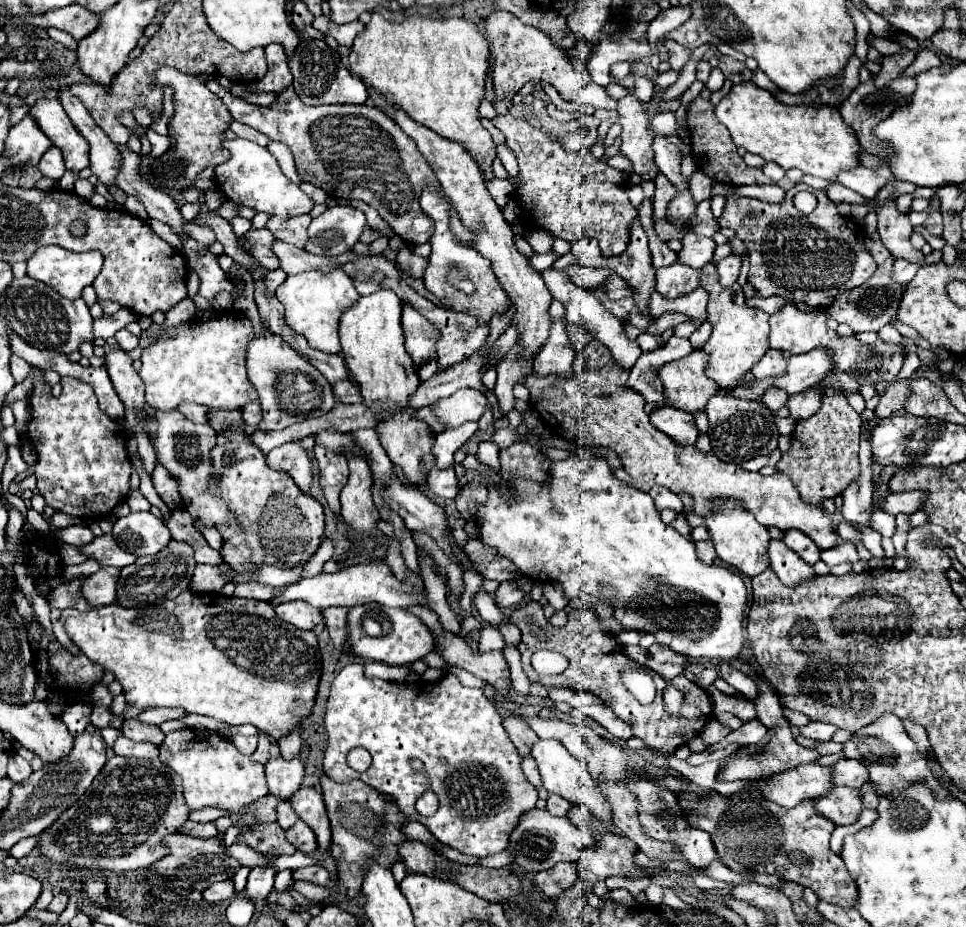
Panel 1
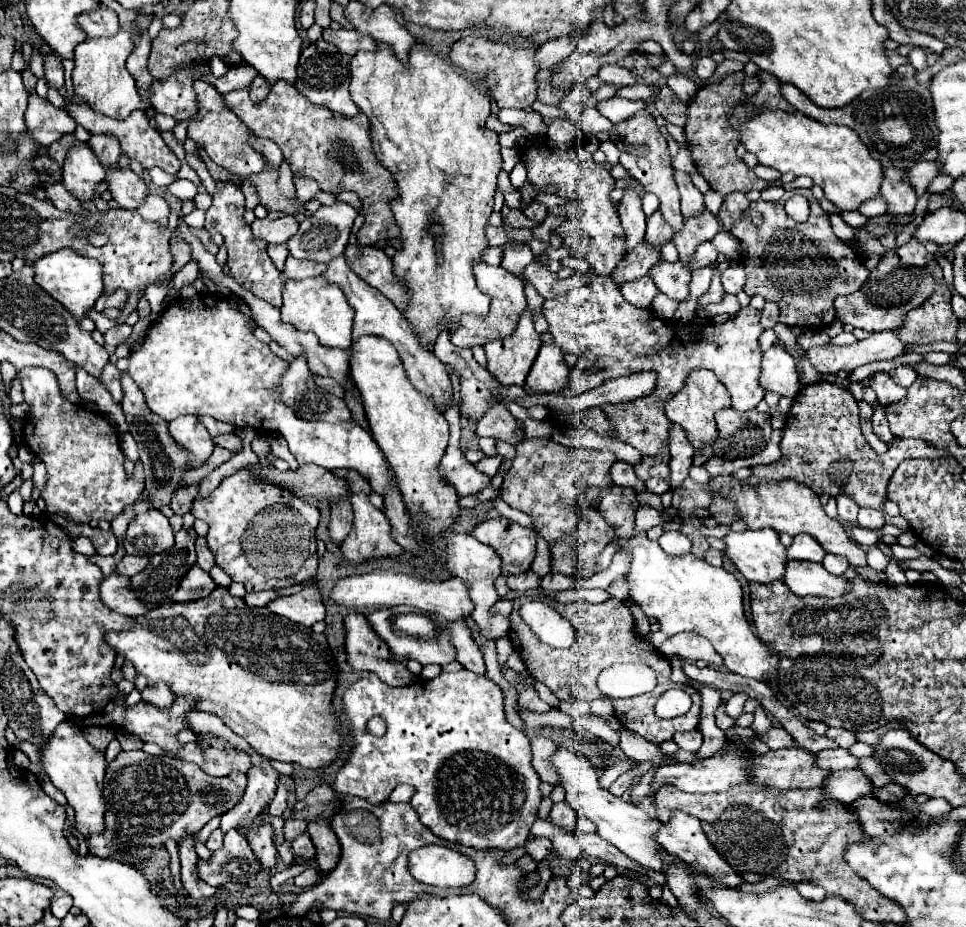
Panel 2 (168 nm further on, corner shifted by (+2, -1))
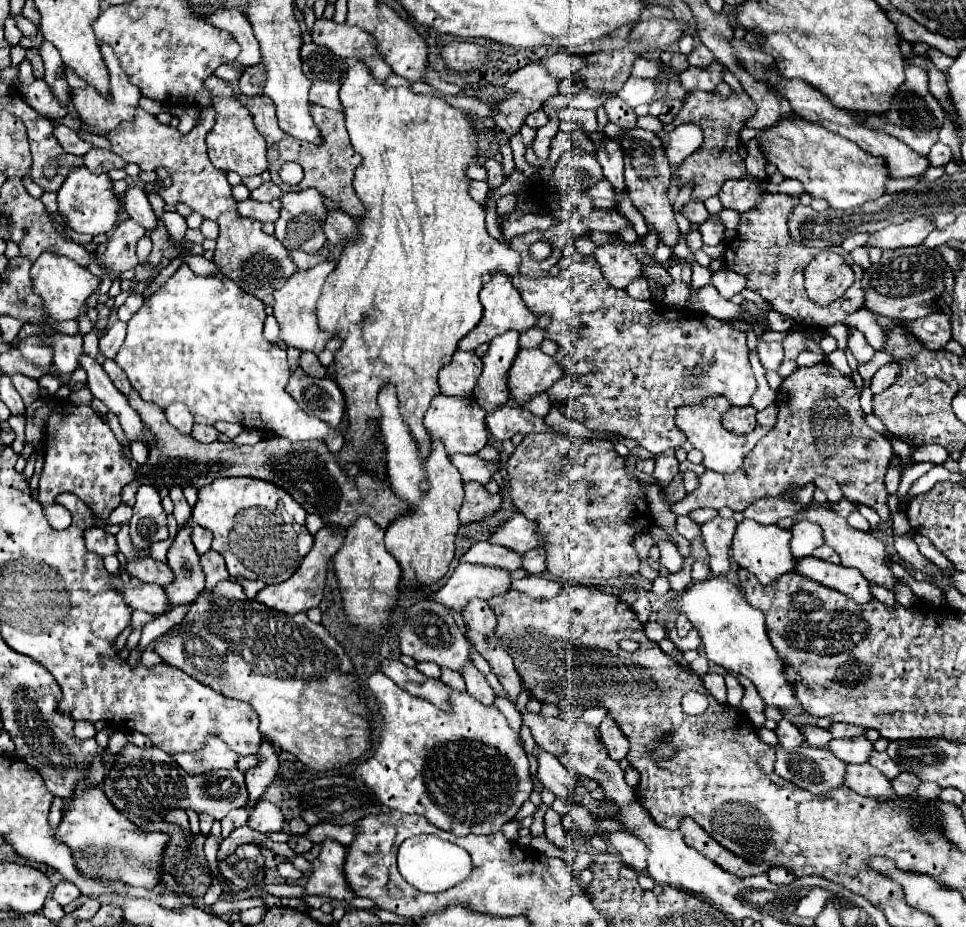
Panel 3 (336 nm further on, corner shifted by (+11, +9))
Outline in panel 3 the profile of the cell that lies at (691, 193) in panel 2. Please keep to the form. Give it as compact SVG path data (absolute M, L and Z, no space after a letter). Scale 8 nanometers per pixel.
M689 200L687 206L683 206L681 214L683 214L691 224L701 224L701 222L705 222L707 216L709 216L707 208L705 208L703 202L699 202L699 200Z

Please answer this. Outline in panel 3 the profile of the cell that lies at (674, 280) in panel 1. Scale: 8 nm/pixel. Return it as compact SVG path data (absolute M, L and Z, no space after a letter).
M707 220L703 224L697 226L697 230L701 232L701 238L707 246L717 246L721 244L723 240L723 234L725 234L725 226L719 222L719 220Z

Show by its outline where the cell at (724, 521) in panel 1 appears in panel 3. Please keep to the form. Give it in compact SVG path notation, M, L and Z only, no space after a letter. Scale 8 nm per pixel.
M743 520L735 528L731 556L741 568L755 574L761 584L771 584L775 578L779 578L785 572L791 572L795 566L795 558L789 552L789 540L791 540L789 530L783 530L775 524L759 524L753 520Z

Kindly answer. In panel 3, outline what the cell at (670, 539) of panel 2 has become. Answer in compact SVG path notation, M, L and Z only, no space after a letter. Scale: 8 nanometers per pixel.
M663 538L663 540L657 540L655 544L661 550L661 564L669 572L679 572L681 570L681 564L683 564L683 558L679 556L677 546L673 544L673 540L671 538Z

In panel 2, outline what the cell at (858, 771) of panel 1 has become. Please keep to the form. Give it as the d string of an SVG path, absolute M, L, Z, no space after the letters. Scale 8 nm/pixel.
M860 758L860 770L876 784L876 788L882 788L886 784L892 784L892 776L886 774L886 770L874 760L874 758Z

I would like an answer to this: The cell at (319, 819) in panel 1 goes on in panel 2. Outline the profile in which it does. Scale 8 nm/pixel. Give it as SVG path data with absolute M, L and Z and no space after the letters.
M310 822L308 824L308 834L316 846L316 864L318 870L326 876L328 872L332 872L340 860L340 842L336 838L336 834L332 832L332 828L324 822Z

